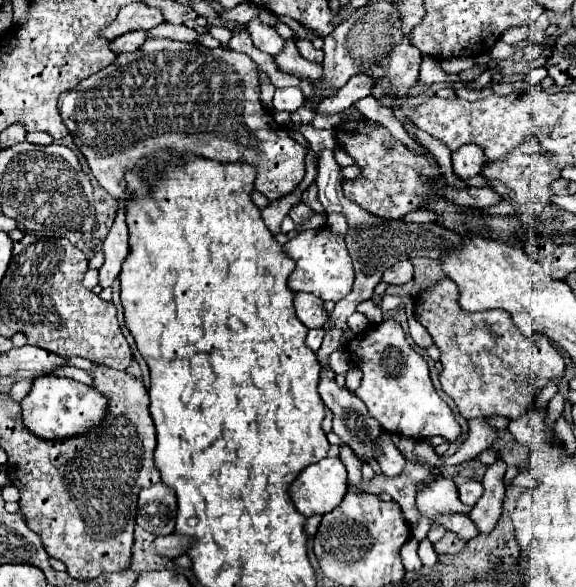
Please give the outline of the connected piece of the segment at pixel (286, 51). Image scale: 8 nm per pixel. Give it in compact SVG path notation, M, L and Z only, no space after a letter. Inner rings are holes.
M292 38L286 40L282 52L276 54L274 60L276 60L276 64L282 72L294 74L294 76L298 76L302 80L308 80L308 82L316 82L316 78L320 78L320 74L322 74L322 66L316 66L316 64L312 64L306 58L300 56Z

